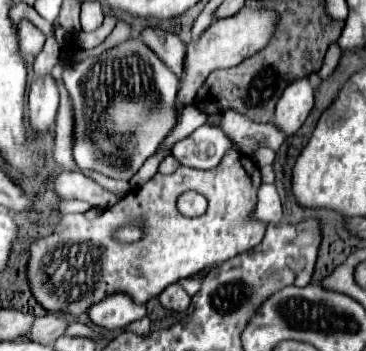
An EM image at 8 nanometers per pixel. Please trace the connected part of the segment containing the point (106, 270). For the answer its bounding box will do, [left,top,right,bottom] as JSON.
[29,152,265,314]

